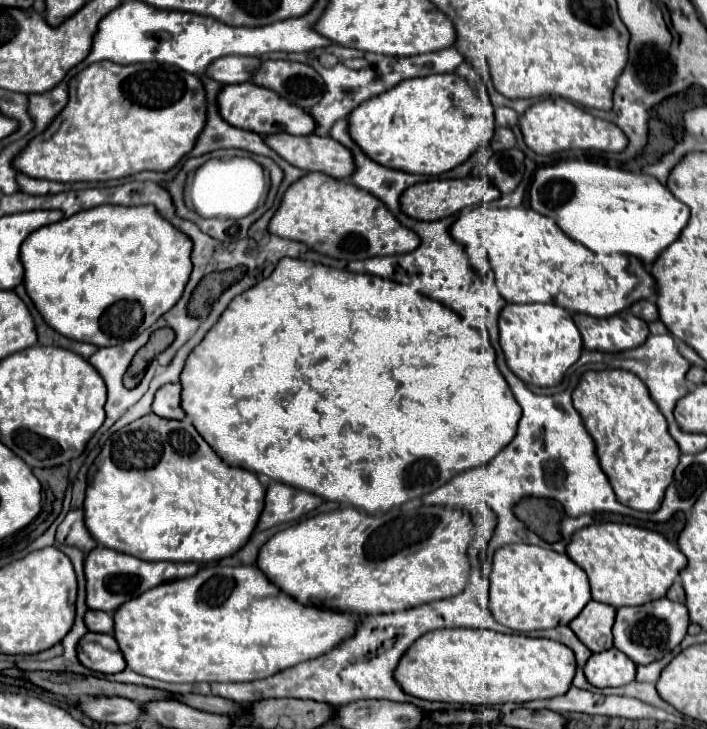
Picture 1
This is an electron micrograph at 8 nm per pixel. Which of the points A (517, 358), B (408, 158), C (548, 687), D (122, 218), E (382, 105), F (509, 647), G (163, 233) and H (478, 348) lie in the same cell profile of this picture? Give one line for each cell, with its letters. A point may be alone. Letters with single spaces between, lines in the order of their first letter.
A
B E
C F
D G
H

